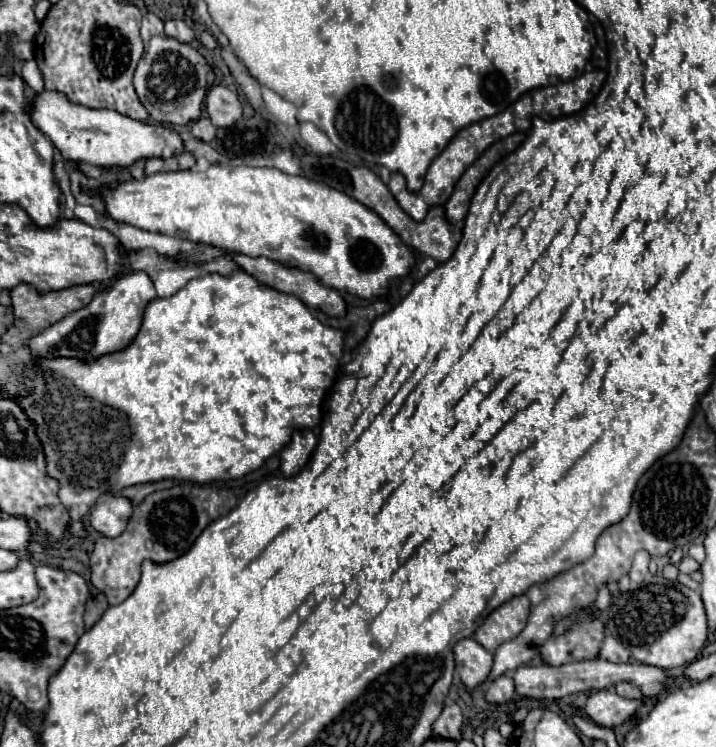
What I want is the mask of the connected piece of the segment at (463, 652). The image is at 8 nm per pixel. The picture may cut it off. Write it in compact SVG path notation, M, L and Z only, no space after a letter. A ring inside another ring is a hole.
M464 638L454 646L456 670L468 688L478 688L488 680L492 670L492 652L484 650L476 640Z

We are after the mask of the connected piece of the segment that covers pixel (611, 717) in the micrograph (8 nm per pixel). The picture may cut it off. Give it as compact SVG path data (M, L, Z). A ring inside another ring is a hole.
M598 690L588 696L586 714L598 726L614 728L618 724L628 722L634 716L638 706L640 706L640 700L622 698L614 690Z

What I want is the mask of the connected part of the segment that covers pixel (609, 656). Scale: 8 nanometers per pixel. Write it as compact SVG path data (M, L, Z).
M606 636L600 648L600 658L608 660L608 662L628 662L630 660L630 652L612 636Z

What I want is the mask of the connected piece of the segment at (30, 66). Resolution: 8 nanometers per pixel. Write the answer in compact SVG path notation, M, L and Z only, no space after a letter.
M28 60L28 62L24 64L24 68L22 68L22 78L24 78L24 82L26 82L30 88L34 88L38 94L44 92L44 78L42 78L42 72L38 70L36 60Z

